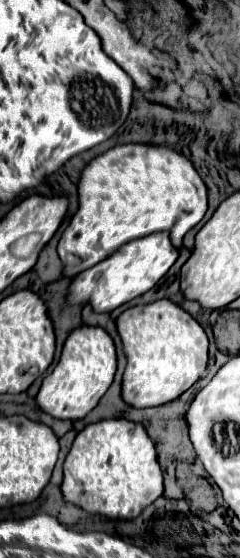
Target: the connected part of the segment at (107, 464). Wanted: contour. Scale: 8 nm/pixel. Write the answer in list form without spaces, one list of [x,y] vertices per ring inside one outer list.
[[[125,418],[87,424],[73,440],[63,464],[63,500],[89,514],[129,520],[163,494],[163,476],[155,444],[141,424]]]

